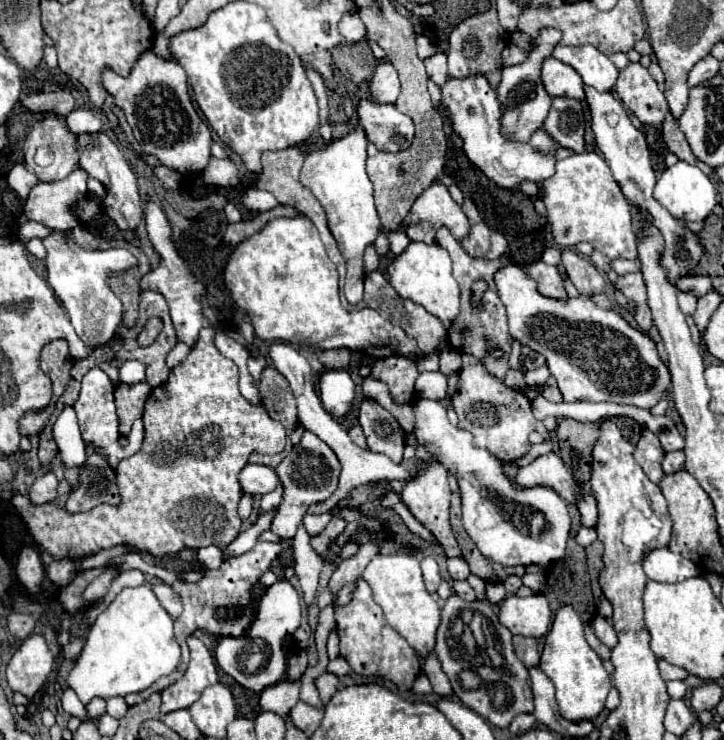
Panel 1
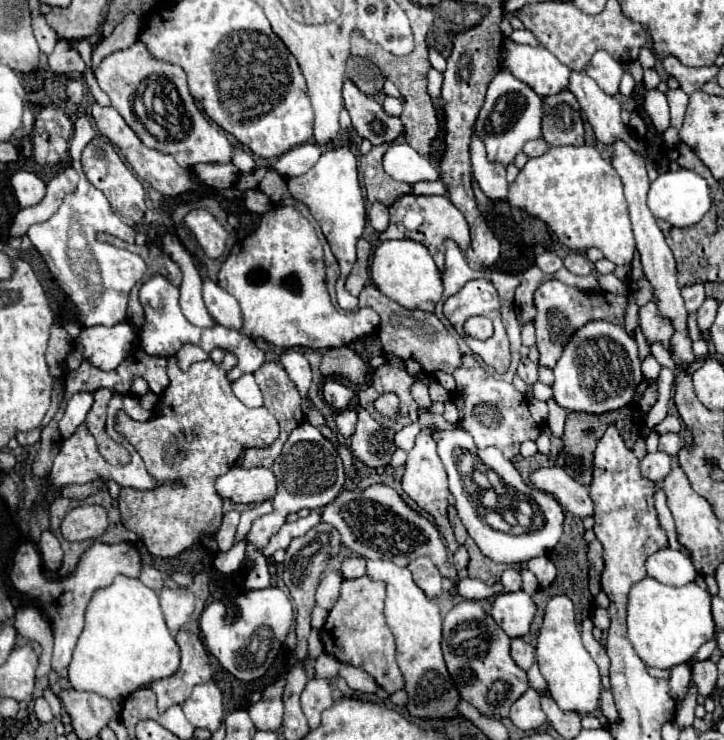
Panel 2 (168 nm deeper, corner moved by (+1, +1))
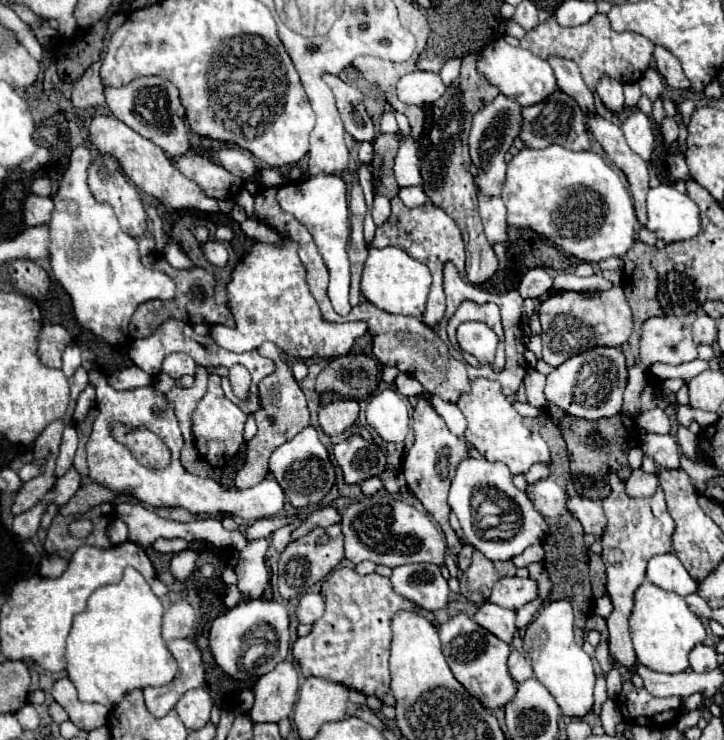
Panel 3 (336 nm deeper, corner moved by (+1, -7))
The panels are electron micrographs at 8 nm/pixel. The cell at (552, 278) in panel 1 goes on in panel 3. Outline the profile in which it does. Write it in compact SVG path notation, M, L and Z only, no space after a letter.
M620 286L608 292L554 292L540 306L542 322L542 360L550 366L560 366L568 358L590 348L620 348L632 332L632 310Z

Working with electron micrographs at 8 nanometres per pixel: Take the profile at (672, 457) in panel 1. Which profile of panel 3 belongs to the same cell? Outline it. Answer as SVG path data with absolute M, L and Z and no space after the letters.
M632 470L632 476L626 480L626 494L630 498L650 498L656 492L658 478L642 470Z

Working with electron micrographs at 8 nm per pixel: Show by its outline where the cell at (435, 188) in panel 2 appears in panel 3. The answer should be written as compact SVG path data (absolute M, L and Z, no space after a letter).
M416 186L416 188L402 188L398 192L398 196L404 202L404 206L408 206L408 208L416 208L416 206L422 206L426 202L426 194L424 194L424 190L420 186Z

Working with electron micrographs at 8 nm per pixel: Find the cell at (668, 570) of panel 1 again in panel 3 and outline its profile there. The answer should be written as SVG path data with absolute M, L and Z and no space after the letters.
M672 552L650 558L646 578L662 590L676 592L678 596L688 596L696 592L696 582Z

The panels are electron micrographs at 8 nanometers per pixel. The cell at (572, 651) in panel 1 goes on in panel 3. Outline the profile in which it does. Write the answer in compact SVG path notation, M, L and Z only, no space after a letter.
M568 600L544 606L534 618L534 622L530 622L526 628L524 650L528 654L528 660L532 662L536 680L552 692L558 706L562 708L562 714L570 718L582 718L592 710L592 690L596 676L590 656L574 640L572 622L574 614Z

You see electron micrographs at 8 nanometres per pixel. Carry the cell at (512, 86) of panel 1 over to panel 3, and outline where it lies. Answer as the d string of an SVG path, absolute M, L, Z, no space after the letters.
M498 94L496 100L492 100L488 106L484 106L480 112L474 114L474 122L472 122L472 130L470 130L470 156L472 156L472 164L478 168L478 176L474 178L476 188L480 190L480 194L484 196L500 196L502 184L504 184L504 174L506 174L506 152L512 146L514 138L518 138L520 134L520 122L522 122L522 114L520 114L522 106L512 100L506 98L504 94Z

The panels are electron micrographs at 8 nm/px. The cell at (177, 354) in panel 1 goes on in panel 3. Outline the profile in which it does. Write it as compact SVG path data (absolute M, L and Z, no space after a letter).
M196 368L194 376L196 376L194 388L172 388L168 392L168 398L174 402L176 414L180 418L180 428L182 428L184 440L194 440L192 414L194 414L194 408L198 406L198 400L206 394L206 384L208 384L206 368Z

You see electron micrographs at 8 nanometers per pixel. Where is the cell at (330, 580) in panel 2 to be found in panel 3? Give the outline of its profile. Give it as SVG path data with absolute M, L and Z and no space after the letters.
M316 592L302 594L296 606L296 618L300 624L314 624L324 612L324 600Z

